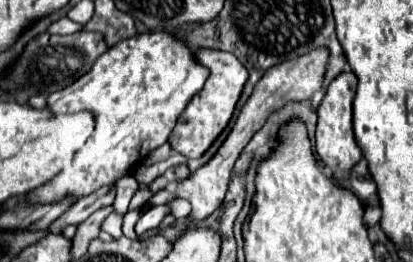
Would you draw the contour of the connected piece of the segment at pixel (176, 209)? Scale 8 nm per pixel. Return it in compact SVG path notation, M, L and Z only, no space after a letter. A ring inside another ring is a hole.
M177 198L167 203L167 205L171 209L171 214L176 219L184 218L185 216L187 216L187 214L191 212L191 205L185 199Z

